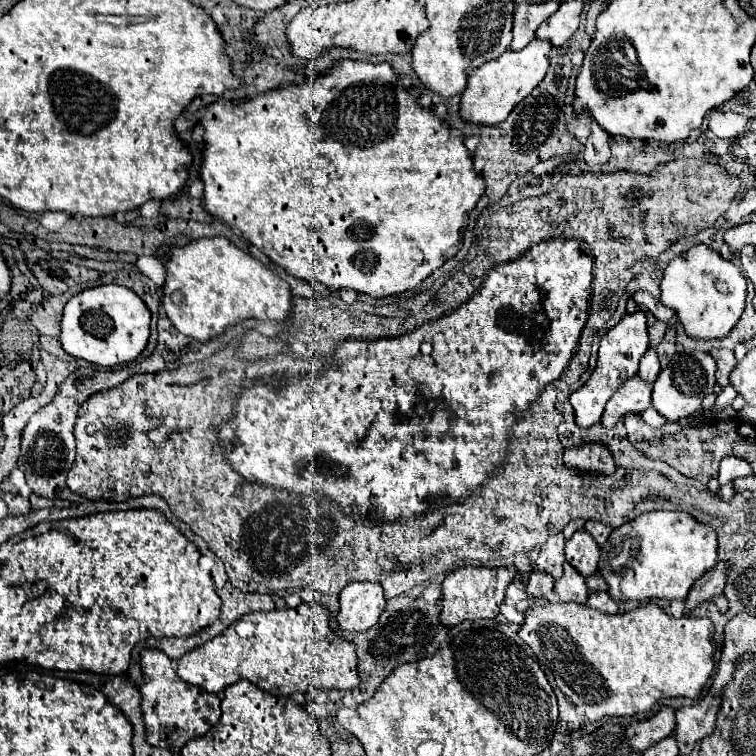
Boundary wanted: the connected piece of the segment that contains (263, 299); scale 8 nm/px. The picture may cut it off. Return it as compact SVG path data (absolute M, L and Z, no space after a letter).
M202 237L186 247L172 247L168 251L162 291L162 305L172 325L198 341L208 341L246 317L282 321L292 309L290 285L226 237Z

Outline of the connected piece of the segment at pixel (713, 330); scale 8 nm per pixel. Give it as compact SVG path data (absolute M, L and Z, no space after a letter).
M694 245L668 263L660 281L660 301L676 311L684 331L690 337L718 339L736 325L744 311L746 279L732 261L724 259L714 249Z

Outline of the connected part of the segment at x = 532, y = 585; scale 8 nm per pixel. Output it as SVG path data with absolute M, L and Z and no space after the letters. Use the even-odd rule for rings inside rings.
M534 567L530 573L530 581L528 581L526 591L530 597L554 596L554 579L546 571L540 571Z

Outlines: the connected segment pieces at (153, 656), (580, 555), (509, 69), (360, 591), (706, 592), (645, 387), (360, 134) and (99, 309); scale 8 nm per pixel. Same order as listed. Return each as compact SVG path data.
M144 649L142 651L142 677L144 683L140 687L142 693L142 711L144 721L148 729L148 743L154 747L166 747L166 749L180 749L186 741L192 737L202 737L206 731L210 731L220 721L220 697L216 693L208 693L196 685L190 685L182 681L176 673L176 663L160 649Z
M580 529L566 541L566 561L572 567L576 567L580 575L588 577L596 573L598 557L600 557L600 547L588 531Z
M536 37L524 49L508 49L498 59L492 59L490 63L484 63L482 67L470 71L470 83L466 85L466 91L462 93L460 101L462 119L480 125L500 125L510 115L510 111L524 97L528 97L532 89L546 77L546 71L550 67L550 51L550 41Z
M354 581L340 593L338 625L346 631L368 631L376 625L386 607L382 585L372 581Z
M718 561L696 585L694 591L690 591L688 599L686 599L686 609L692 609L704 601L710 601L714 595L720 595L724 591L726 585L726 577L728 577L728 565L724 561Z
M638 375L630 377L618 391L608 399L604 415L602 415L602 425L604 427L614 427L626 413L642 413L650 405L650 393L652 385L640 379Z
M354 59L336 61L334 67L304 85L288 85L284 89L274 89L258 95L256 99L244 103L216 101L208 107L206 115L200 119L204 125L206 153L202 163L202 181L204 181L204 199L208 213L224 219L228 225L234 225L242 235L254 243L264 255L274 263L286 265L286 271L294 277L324 283L330 289L356 289L374 299L398 295L408 289L418 287L432 271L436 271L446 259L456 255L460 229L464 229L470 211L476 207L478 199L486 191L484 177L474 169L472 155L464 147L460 137L450 135L450 127L436 117L432 109L426 109L418 103L410 89L398 83L398 73L390 63L366 63Z
M100 285L72 295L62 313L62 349L78 359L116 367L134 361L146 347L150 335L150 311L144 301L130 289L120 285Z

